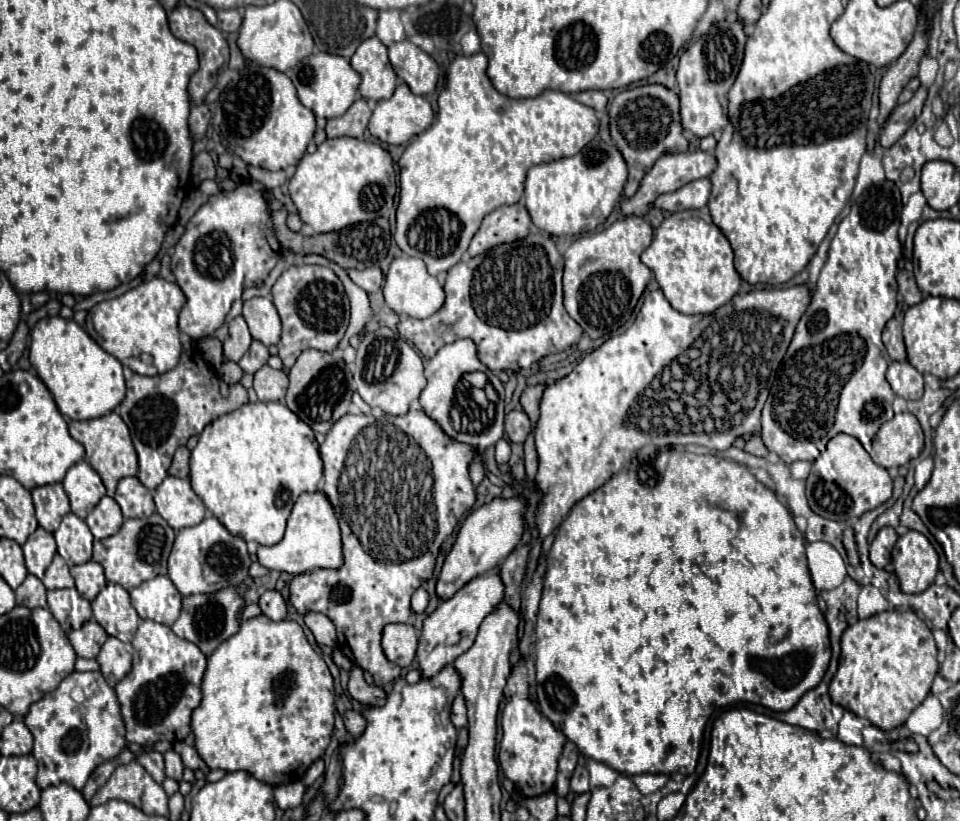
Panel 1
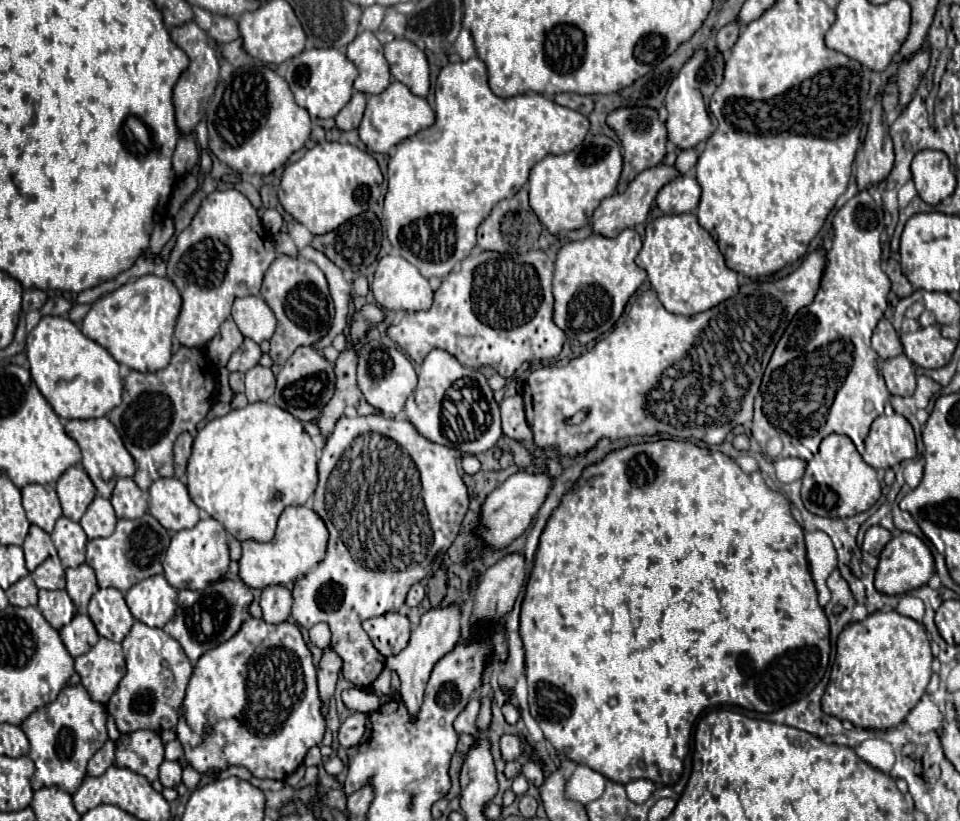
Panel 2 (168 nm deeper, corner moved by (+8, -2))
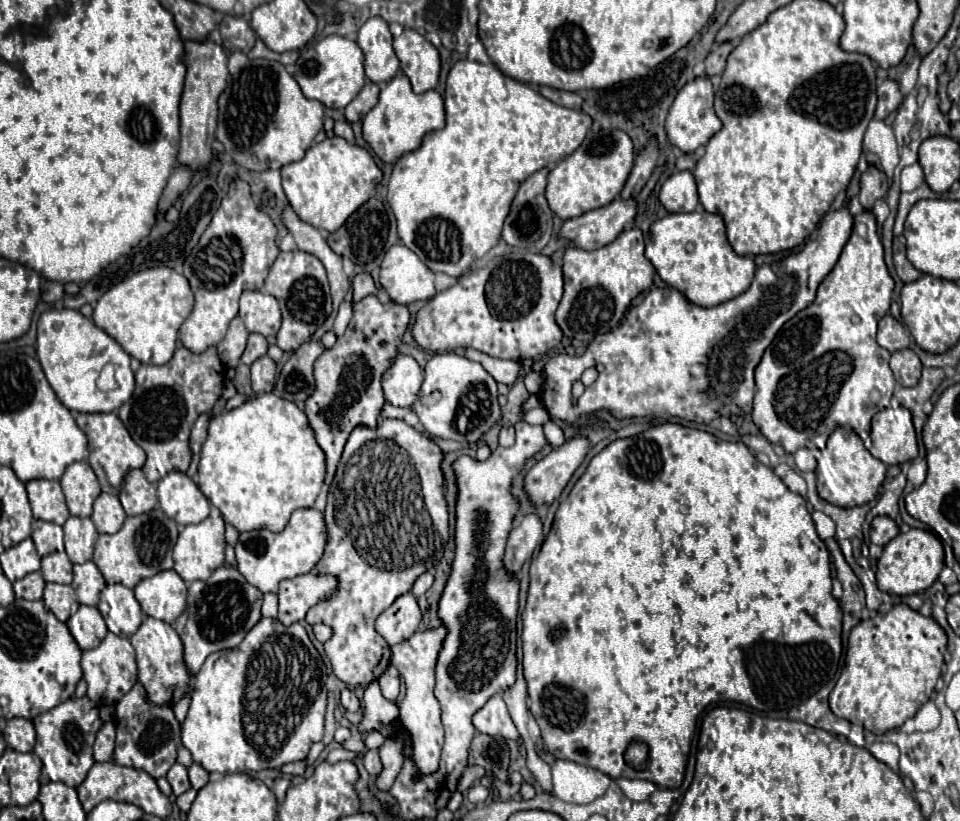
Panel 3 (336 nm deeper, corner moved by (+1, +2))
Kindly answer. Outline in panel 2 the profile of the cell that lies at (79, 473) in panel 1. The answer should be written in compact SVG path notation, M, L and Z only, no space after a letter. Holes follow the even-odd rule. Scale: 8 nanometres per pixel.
M81 464L71 466L59 480L57 480L57 496L63 506L63 516L79 522L91 500L95 498L97 490L83 470Z

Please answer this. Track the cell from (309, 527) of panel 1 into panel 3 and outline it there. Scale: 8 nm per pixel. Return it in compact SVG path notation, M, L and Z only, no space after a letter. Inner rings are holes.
M298 508L292 512L286 528L278 534L270 530L250 530L242 532L234 552L238 562L238 572L260 592L278 592L278 584L286 578L294 578L314 570L324 554L324 514L316 508Z

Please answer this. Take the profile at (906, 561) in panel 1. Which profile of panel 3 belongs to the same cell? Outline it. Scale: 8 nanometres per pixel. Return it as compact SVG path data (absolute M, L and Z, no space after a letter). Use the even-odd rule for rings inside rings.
M912 528L904 534L898 534L884 546L882 556L878 558L876 584L882 592L888 594L898 594L898 596L918 594L928 590L936 582L942 568L944 568L944 548L938 536L928 530Z

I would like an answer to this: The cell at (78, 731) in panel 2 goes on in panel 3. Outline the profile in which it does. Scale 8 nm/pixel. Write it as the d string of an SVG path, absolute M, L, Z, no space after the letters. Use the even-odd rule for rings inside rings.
M70 698L50 712L44 712L36 716L34 720L36 728L36 746L34 754L42 760L42 778L40 782L64 782L66 786L80 786L88 774L88 770L94 764L92 756L92 744L96 738L98 728L102 726L102 720L98 718L98 704L92 704L92 700L84 698Z

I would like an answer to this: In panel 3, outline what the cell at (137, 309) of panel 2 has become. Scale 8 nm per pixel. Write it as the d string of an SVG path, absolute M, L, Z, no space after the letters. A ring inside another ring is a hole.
M148 268L112 286L94 306L94 324L110 334L132 358L144 364L166 364L178 340L178 328L188 318L194 296L186 276L172 268Z

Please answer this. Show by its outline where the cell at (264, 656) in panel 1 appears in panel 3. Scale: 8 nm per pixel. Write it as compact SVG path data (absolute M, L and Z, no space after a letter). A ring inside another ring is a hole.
M262 618L232 650L220 650L206 658L194 678L192 702L182 722L182 744L206 772L260 772L306 758L310 746L322 740L326 712L326 666L310 642L302 624L284 626L280 620Z

